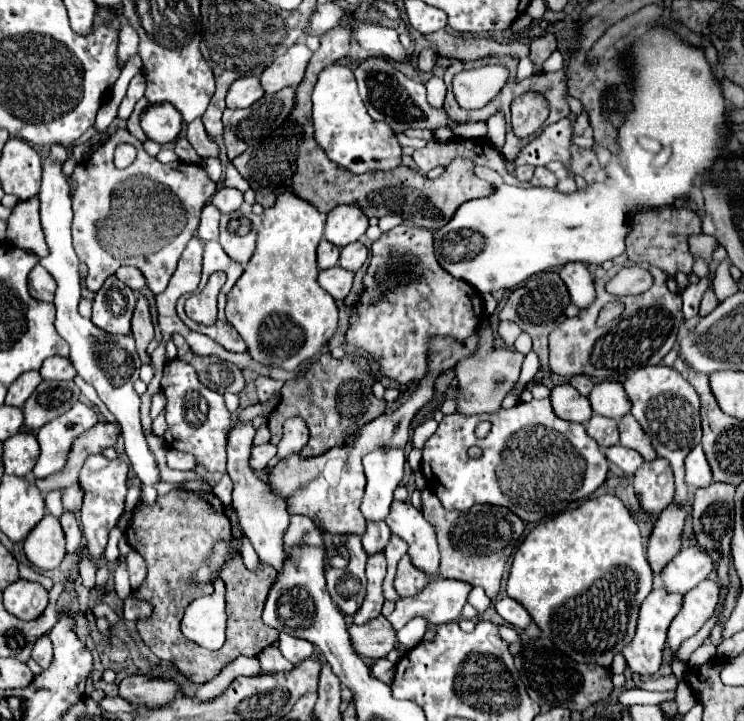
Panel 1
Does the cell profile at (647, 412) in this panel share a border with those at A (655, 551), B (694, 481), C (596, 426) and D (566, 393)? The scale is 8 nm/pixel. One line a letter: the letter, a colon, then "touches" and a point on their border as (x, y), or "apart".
A: touches (678, 505)
B: touches (684, 467)
C: apart
D: apart

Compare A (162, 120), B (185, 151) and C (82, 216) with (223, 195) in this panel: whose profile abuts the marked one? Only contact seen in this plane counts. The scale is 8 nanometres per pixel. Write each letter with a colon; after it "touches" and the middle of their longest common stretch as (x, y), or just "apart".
A: apart
B: apart
C: touches (213, 194)

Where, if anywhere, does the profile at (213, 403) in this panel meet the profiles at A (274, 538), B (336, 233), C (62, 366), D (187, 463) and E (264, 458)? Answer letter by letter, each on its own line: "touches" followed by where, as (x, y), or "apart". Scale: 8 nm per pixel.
A: touches (226, 446)
B: apart
C: apart
D: touches (187, 453)
E: apart

